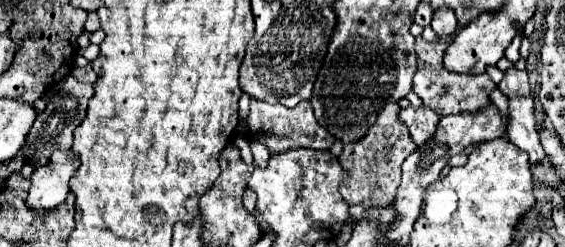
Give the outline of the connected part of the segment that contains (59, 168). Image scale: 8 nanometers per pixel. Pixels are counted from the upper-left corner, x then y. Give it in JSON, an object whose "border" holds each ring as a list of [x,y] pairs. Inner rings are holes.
{"border":[[[56,150],[50,156],[50,164],[36,168],[30,176],[30,190],[26,198],[26,206],[32,210],[34,218],[44,222],[50,212],[54,212],[70,192],[70,180],[74,178],[72,152]]]}

